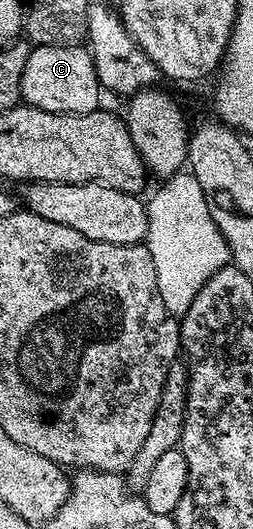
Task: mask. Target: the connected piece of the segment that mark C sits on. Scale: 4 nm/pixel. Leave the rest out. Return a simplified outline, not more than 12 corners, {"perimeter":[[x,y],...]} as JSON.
{"perimeter":[[32,47],[21,100],[57,114],[100,107],[90,51]]}

